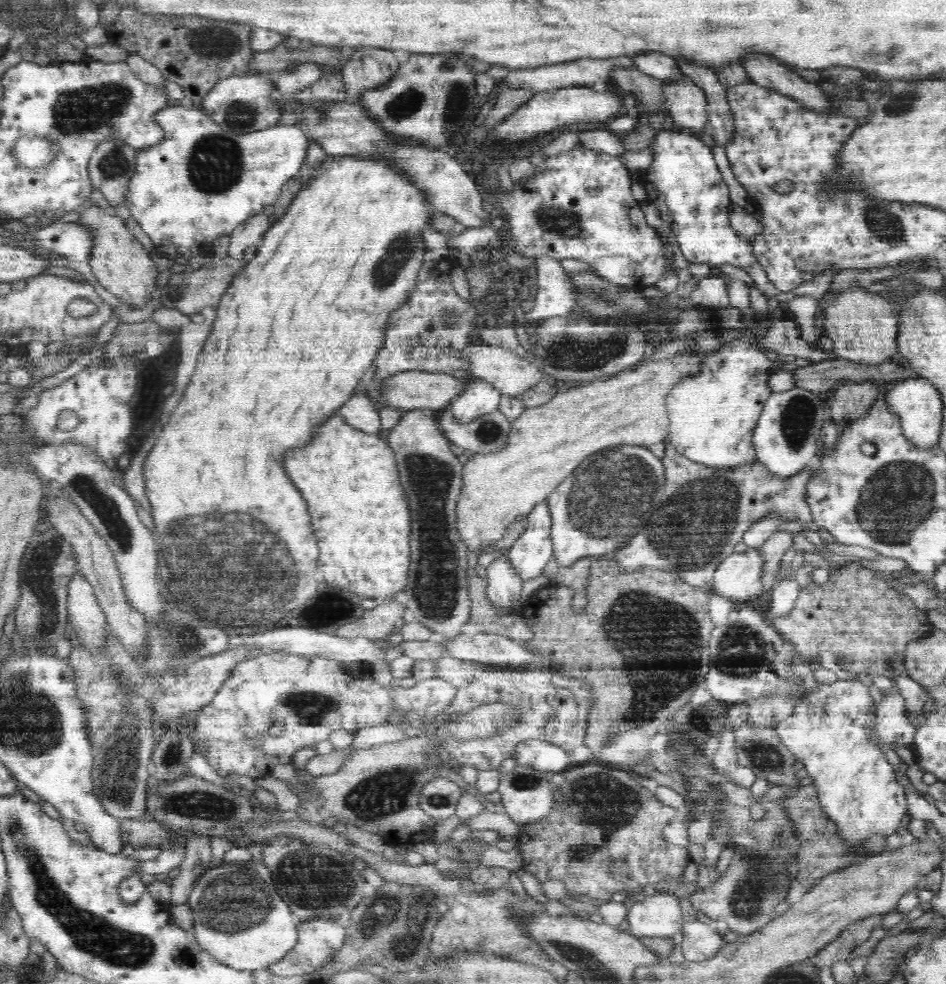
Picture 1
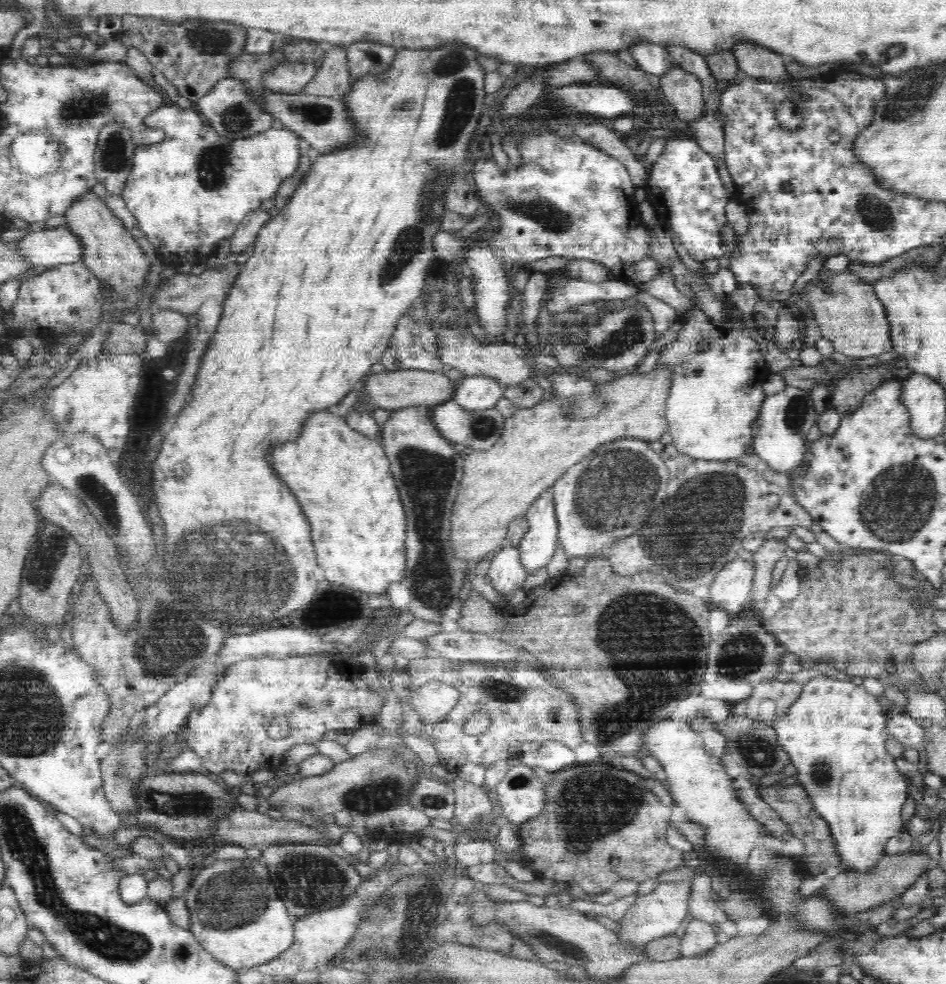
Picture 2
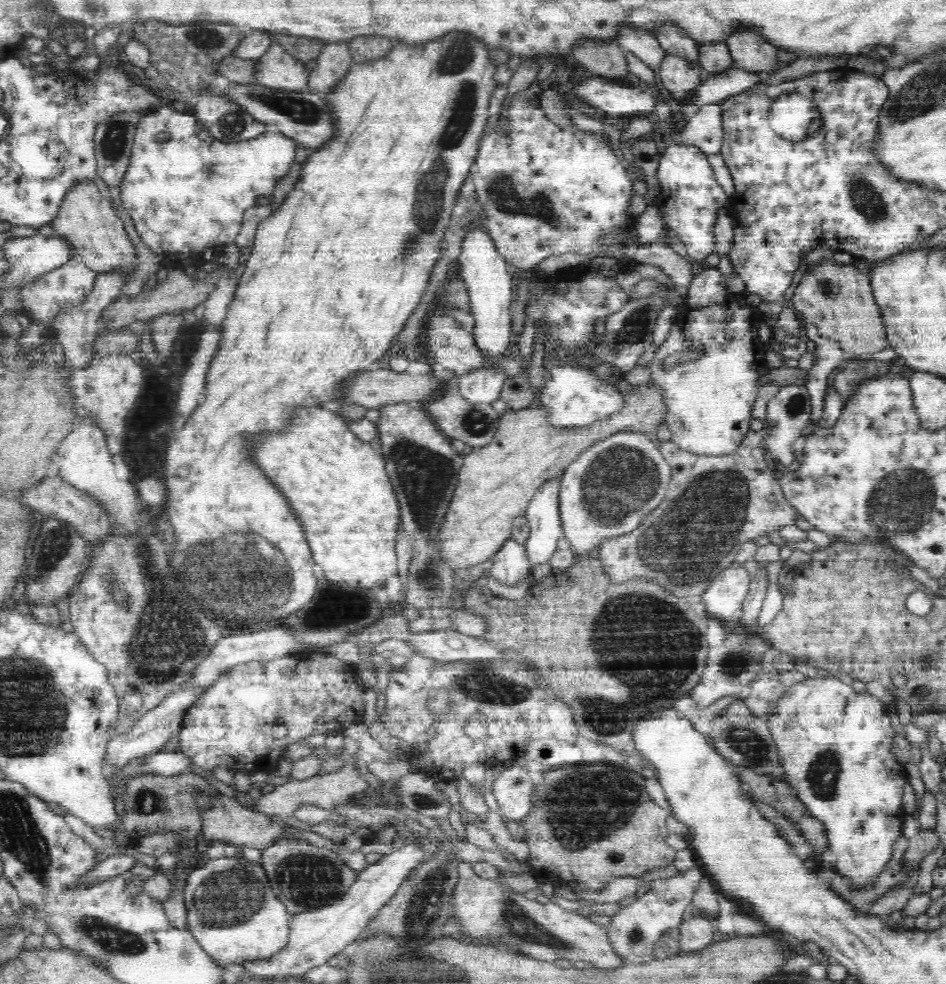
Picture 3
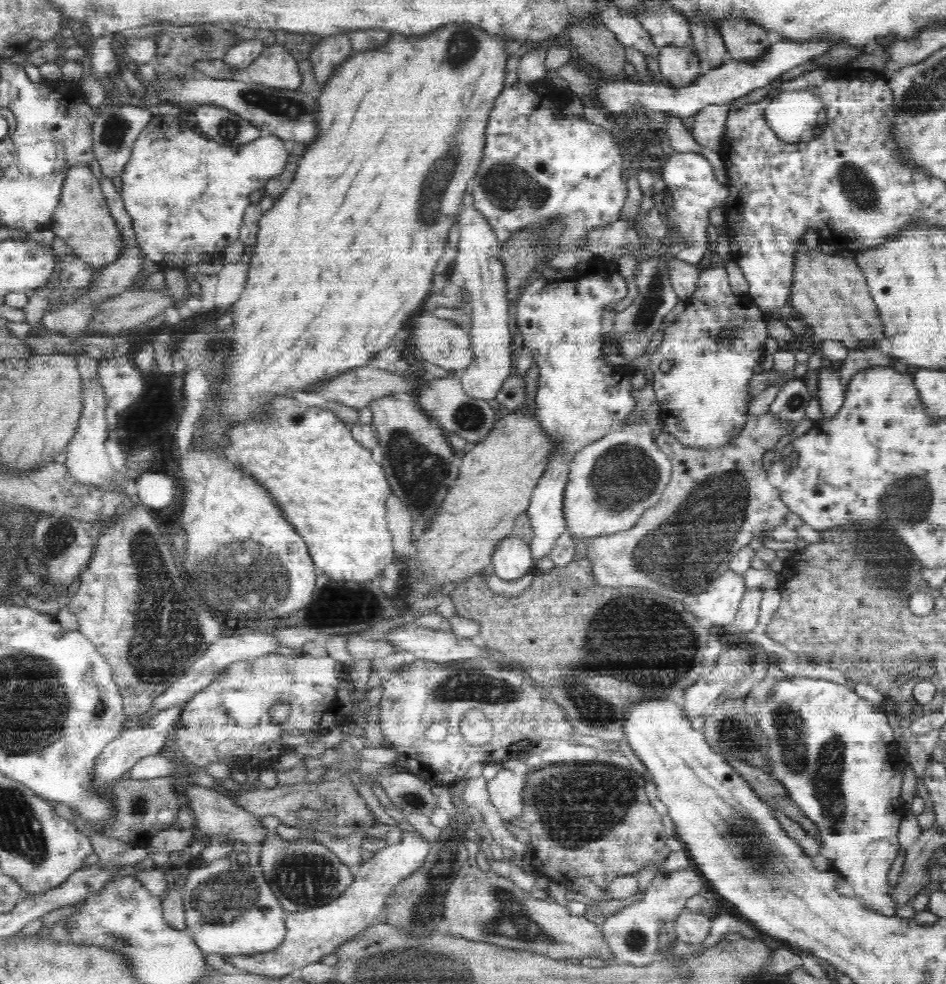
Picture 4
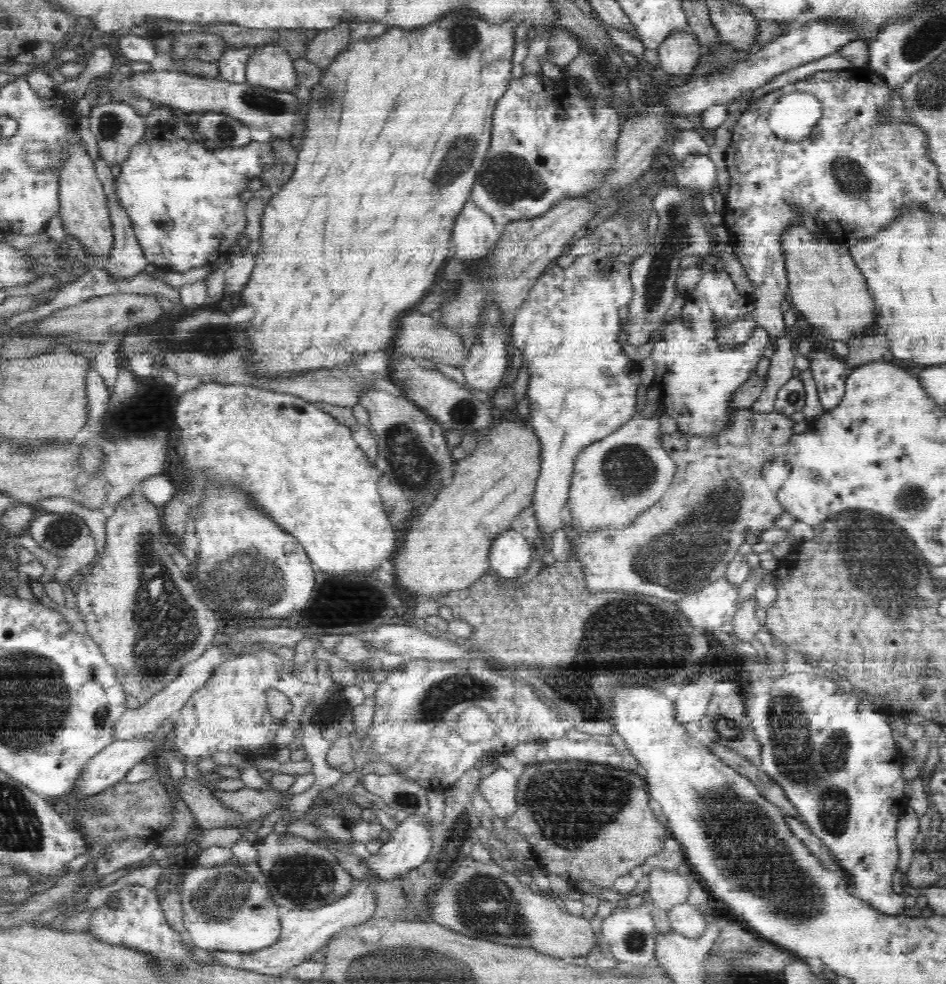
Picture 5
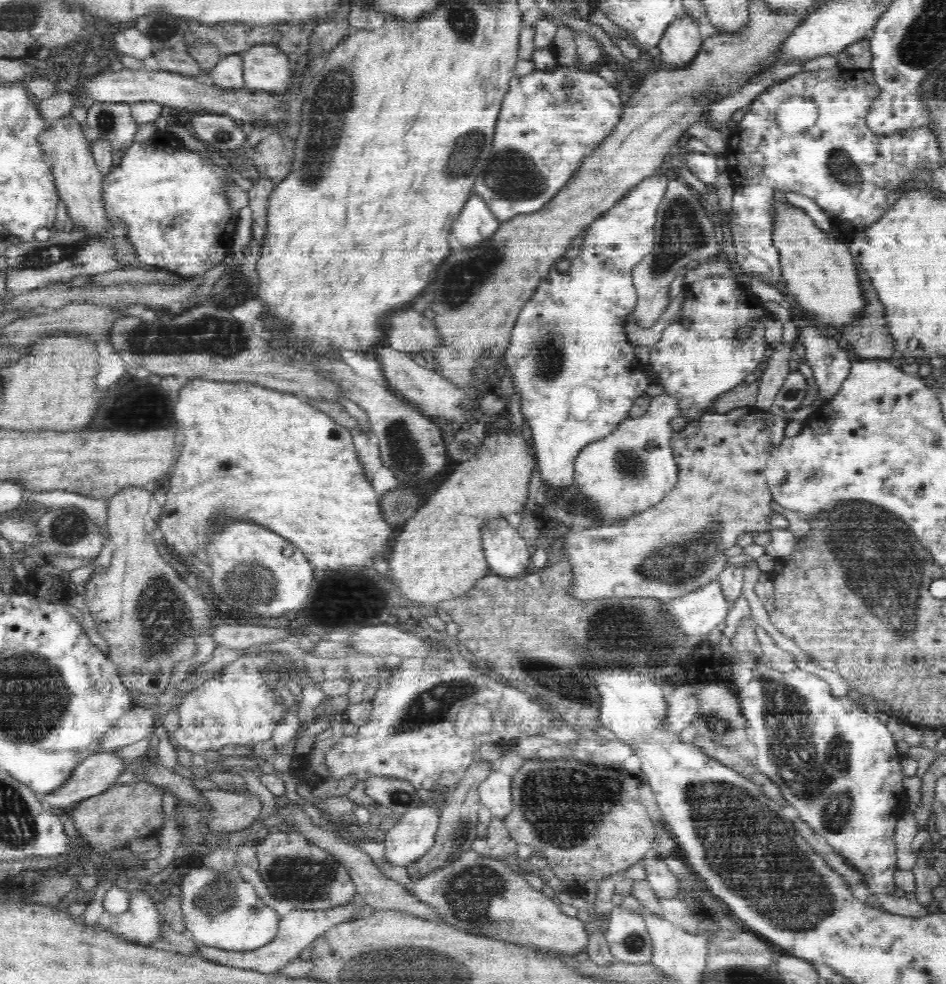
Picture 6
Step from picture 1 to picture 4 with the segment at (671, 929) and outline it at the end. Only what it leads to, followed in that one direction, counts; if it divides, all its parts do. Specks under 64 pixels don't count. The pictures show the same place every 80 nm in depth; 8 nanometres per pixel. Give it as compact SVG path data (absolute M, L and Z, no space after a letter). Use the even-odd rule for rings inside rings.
M693 866L683 870L656 874L652 882L645 888L646 896L615 914L610 915L600 925L608 946L612 949L618 965L628 963L634 966L646 966L657 957L658 930L666 922L675 922L685 910L684 904L692 896L696 896L704 886L704 878Z

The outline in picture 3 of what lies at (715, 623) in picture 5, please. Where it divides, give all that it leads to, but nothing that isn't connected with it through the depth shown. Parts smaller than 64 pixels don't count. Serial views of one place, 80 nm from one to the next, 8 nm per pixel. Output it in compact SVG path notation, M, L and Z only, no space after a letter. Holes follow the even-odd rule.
M737 561L730 563L701 594L708 614L728 624L738 622L744 614L751 582L748 566Z

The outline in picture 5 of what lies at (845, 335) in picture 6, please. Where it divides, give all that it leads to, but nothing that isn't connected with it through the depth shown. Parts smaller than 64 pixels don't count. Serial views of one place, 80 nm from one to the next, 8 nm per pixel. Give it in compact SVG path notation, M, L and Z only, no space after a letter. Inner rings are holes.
M878 326L873 336L855 338L846 342L850 349L849 354L843 359L846 376L859 366L876 362L892 363L895 357L887 346L888 340L884 335L878 334L877 330Z

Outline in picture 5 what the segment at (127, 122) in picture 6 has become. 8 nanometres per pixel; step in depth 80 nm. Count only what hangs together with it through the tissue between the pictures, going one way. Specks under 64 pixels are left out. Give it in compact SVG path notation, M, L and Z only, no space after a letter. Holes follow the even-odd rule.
M129 101L95 105L89 114L89 122L91 132L96 138L98 156L108 169L121 167L146 132L146 114L138 112Z

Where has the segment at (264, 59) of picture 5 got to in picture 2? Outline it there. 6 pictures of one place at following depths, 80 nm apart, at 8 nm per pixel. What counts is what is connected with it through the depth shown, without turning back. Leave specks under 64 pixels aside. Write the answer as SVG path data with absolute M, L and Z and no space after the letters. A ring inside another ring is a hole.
M284 63L264 74L265 87L272 94L298 95L313 80L319 63Z

